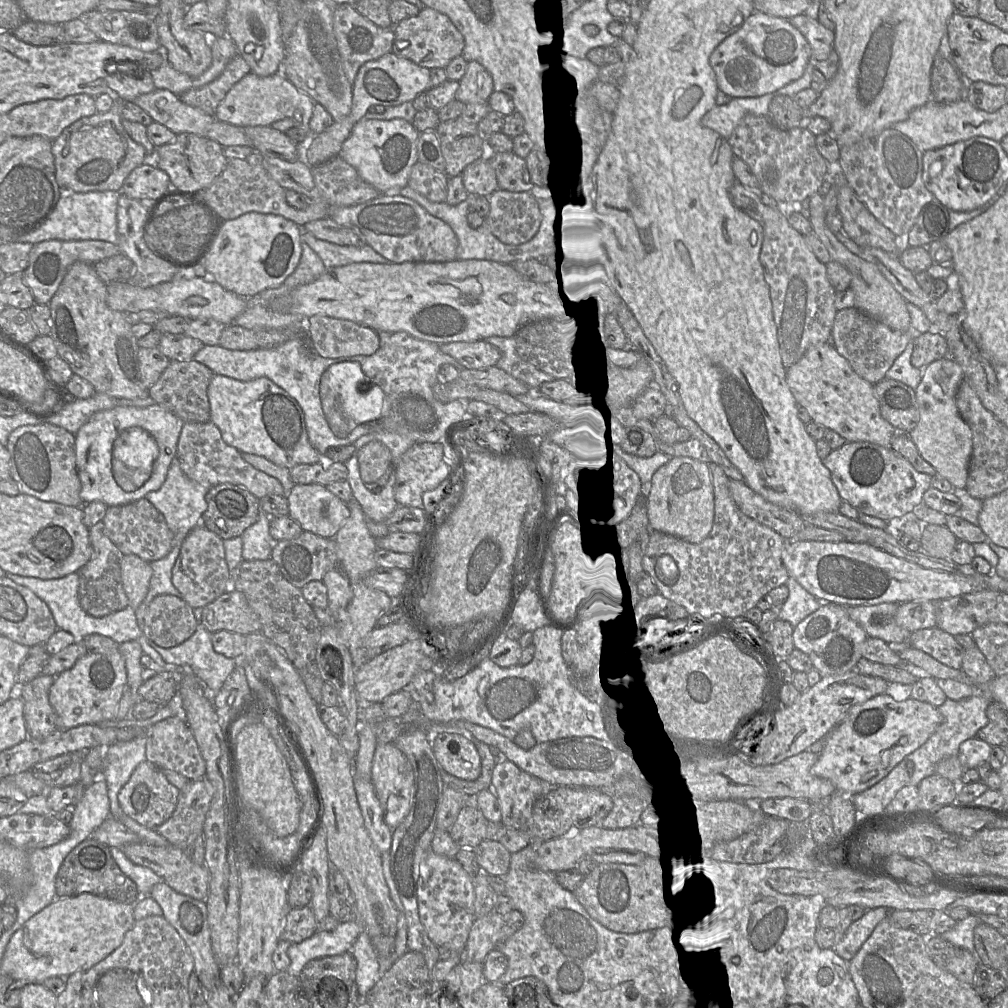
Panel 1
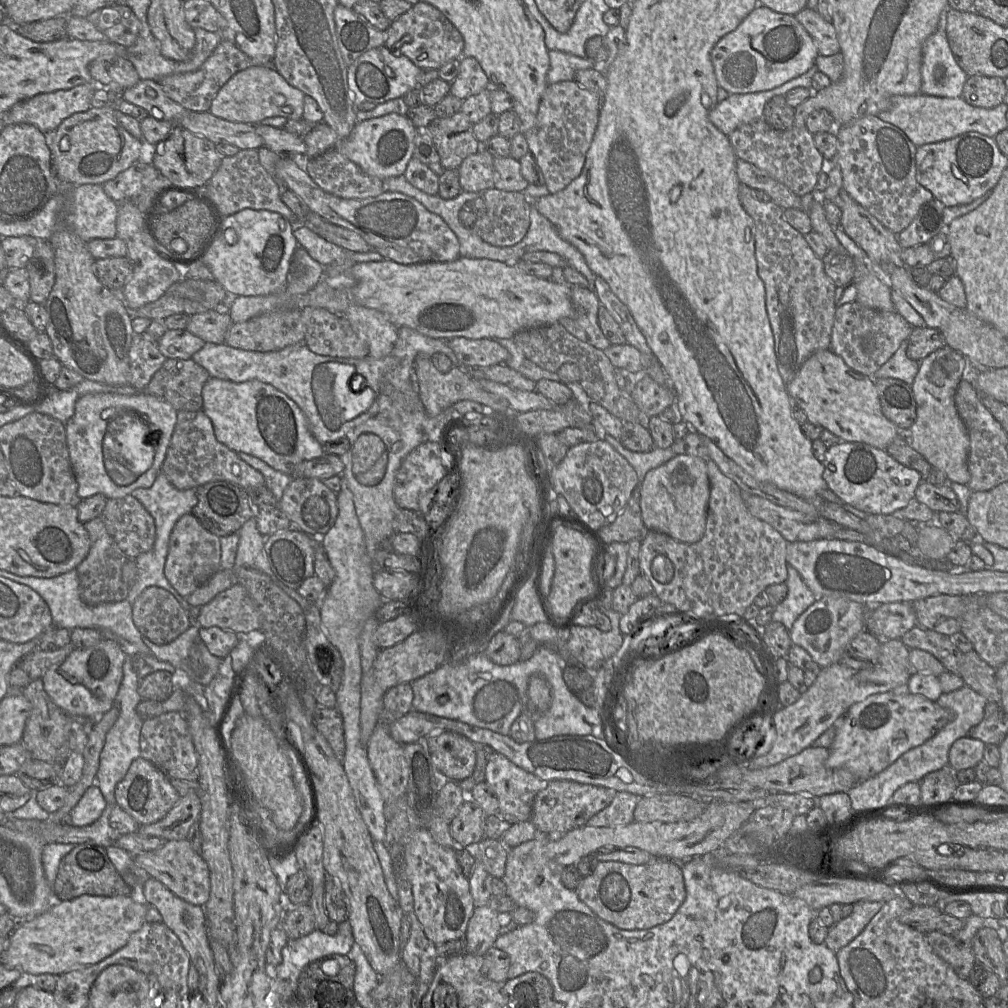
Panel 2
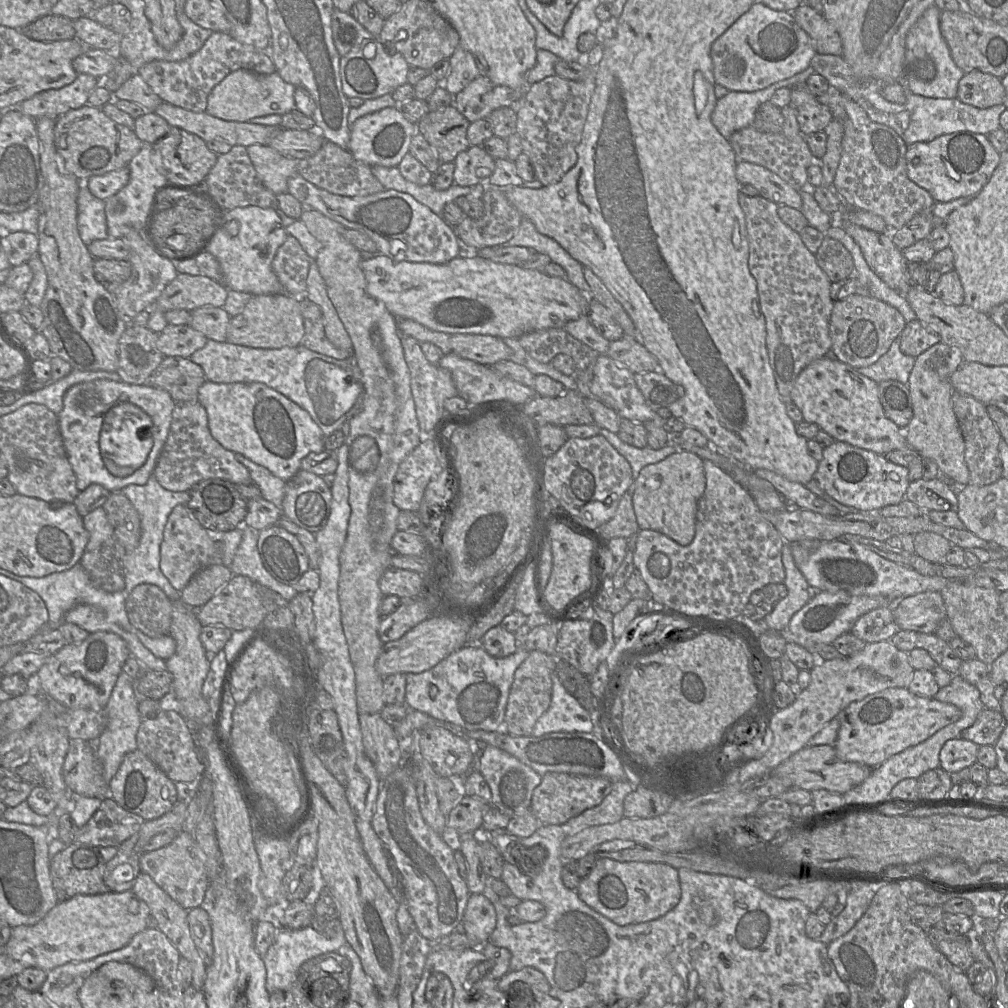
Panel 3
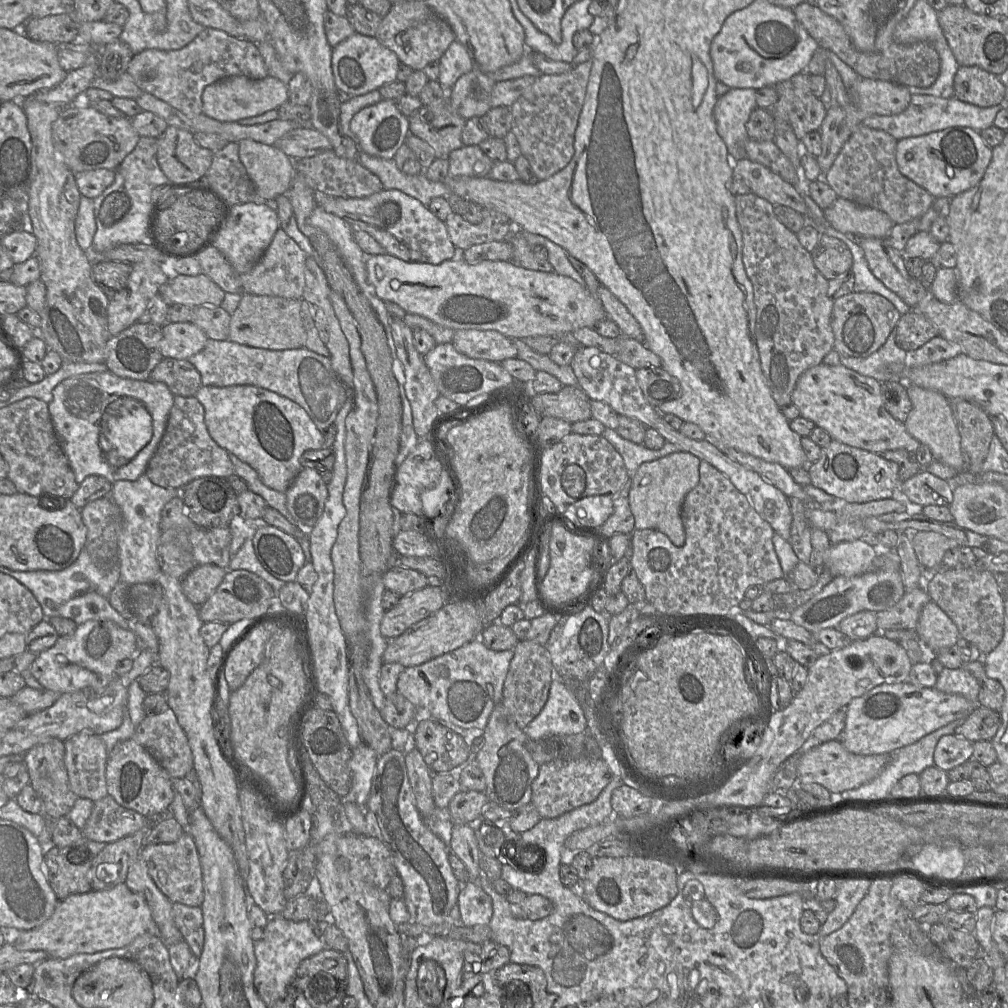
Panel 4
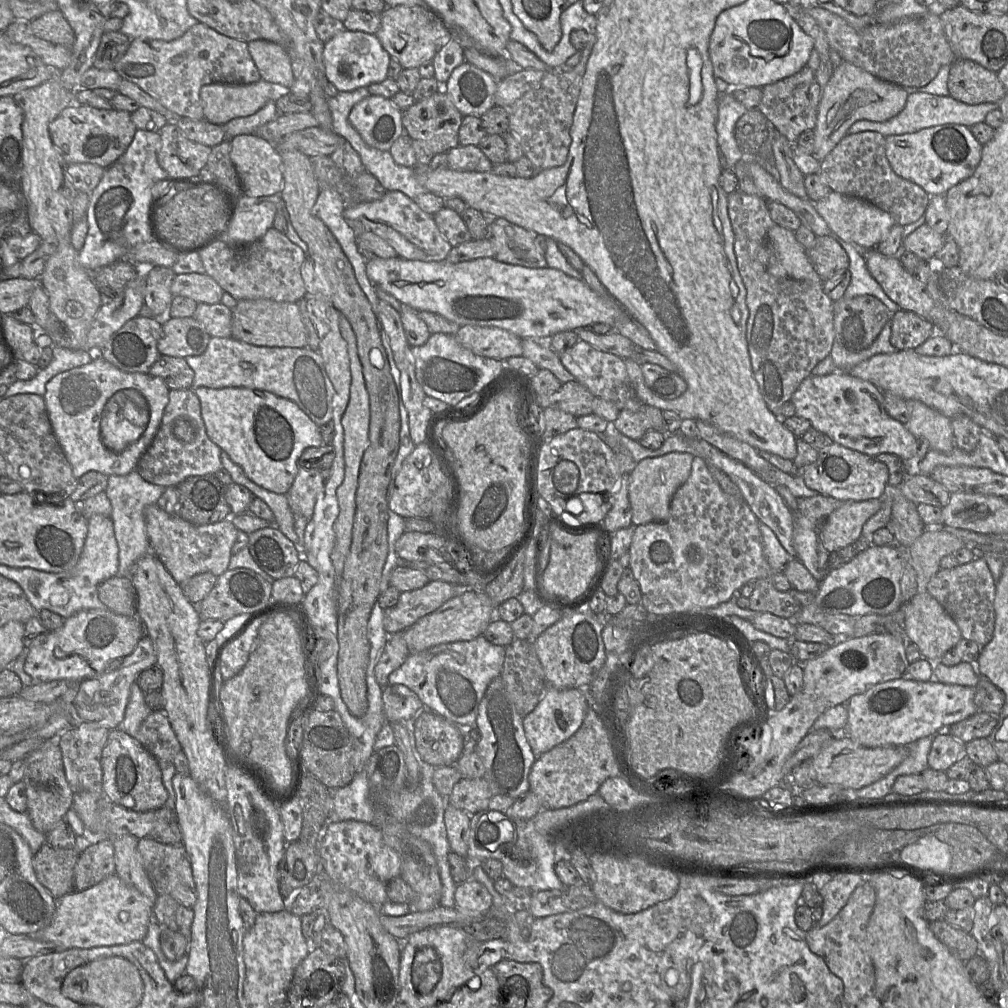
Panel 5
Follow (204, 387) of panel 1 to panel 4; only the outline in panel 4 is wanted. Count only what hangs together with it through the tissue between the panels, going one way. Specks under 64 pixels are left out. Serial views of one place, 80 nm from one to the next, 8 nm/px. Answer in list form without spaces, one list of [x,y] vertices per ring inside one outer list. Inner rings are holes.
[[[162,358],[147,379],[164,383],[174,396],[192,397],[202,386],[198,370],[188,359]]]

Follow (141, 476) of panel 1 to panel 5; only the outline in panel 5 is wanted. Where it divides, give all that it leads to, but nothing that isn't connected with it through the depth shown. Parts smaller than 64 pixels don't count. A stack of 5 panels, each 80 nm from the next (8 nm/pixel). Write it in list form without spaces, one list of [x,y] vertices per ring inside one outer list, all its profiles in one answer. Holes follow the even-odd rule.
[[[95,356],[86,365],[76,367],[55,375],[46,384],[46,392],[43,398],[53,433],[72,468],[73,476],[78,480],[82,475],[89,471],[97,471],[108,477],[112,475],[122,476],[135,470],[139,459],[150,446],[159,429],[164,409],[169,401],[169,391],[169,388],[166,386],[162,378],[152,376],[149,373],[122,371],[100,356]]]

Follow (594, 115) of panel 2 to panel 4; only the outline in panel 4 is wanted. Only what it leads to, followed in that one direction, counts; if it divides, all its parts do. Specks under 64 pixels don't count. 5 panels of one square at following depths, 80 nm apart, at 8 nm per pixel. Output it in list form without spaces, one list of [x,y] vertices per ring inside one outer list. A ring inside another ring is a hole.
[[[590,58],[586,62],[573,65],[566,73],[540,75],[510,107],[512,114],[510,131],[516,136],[522,155],[527,158],[539,180],[547,179],[565,168],[574,155],[574,135],[584,104],[592,63],[593,60]]]

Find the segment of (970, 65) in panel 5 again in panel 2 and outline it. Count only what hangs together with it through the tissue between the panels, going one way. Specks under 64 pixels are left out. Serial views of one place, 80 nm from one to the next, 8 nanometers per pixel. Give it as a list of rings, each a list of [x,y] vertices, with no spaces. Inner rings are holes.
[[[969,76],[964,84],[961,97],[972,106],[991,109],[1003,103],[1005,95],[1004,79]]]

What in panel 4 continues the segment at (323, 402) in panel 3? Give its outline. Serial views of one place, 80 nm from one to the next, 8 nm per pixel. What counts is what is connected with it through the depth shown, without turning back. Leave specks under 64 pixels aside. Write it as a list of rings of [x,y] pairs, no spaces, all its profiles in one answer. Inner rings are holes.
[[[208,339],[200,352],[188,358],[201,376],[203,386],[258,386],[289,398],[300,405],[320,431],[334,424],[347,400],[347,390],[334,372],[329,357],[305,347],[269,350],[242,345],[227,340]]]

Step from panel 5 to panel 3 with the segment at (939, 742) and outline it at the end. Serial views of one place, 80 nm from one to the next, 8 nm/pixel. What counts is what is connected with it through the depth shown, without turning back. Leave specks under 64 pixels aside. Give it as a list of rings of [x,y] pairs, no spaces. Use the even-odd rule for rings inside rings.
[[[962,737],[948,740],[940,750],[940,767],[948,773],[958,772],[977,762],[979,745]]]

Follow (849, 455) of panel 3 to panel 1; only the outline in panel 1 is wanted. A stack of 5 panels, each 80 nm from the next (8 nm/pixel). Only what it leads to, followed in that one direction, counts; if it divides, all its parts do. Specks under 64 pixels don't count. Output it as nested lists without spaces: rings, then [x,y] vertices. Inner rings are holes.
[[[846,442],[834,449],[822,463],[830,471],[831,480],[843,501],[859,512],[889,521],[901,517],[923,503],[923,495],[931,486],[932,477],[918,472],[911,463],[884,447],[869,442]]]

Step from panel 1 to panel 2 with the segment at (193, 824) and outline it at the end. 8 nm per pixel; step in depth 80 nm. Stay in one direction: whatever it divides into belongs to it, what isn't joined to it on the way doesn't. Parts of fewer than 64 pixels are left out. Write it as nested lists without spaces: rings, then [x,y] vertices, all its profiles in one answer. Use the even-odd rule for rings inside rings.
[[[195,789],[180,798],[177,804],[158,822],[140,825],[137,832],[143,836],[159,837],[167,841],[187,839],[191,826],[199,821],[201,801]]]

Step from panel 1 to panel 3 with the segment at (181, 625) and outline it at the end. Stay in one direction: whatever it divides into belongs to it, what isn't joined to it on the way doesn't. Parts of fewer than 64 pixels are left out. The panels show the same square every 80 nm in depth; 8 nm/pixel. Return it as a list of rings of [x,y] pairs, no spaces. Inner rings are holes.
[[[152,584],[136,586],[126,598],[129,621],[150,638],[169,634],[172,610],[172,601]]]

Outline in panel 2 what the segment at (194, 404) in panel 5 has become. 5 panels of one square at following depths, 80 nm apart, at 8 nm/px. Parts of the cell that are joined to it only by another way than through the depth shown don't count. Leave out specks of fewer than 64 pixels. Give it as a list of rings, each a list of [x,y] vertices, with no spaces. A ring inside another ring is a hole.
[[[203,410],[177,411],[177,421],[161,473],[179,490],[196,489],[209,482],[226,481],[242,489],[265,486],[263,475],[241,460],[237,453],[220,443],[211,420]]]

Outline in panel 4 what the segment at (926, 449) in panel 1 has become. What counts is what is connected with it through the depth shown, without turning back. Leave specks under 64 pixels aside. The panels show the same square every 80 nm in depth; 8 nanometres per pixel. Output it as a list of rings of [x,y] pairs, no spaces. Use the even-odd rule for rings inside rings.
[[[937,335],[917,350],[907,351],[905,365],[907,368],[922,367],[951,359],[960,353],[957,344]],[[909,385],[908,395],[912,404],[905,427],[908,433],[921,444],[928,446],[935,460],[953,467],[957,471],[965,471],[965,461],[961,453],[961,437],[953,417],[949,399],[942,393]]]

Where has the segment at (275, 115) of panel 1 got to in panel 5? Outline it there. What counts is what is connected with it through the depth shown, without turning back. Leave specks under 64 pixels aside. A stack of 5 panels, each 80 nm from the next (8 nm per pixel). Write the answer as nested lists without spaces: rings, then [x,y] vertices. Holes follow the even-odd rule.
[[[260,81],[248,84],[213,83],[200,90],[204,119],[224,125],[238,117],[247,117],[259,111],[270,100],[276,100],[278,87]]]

